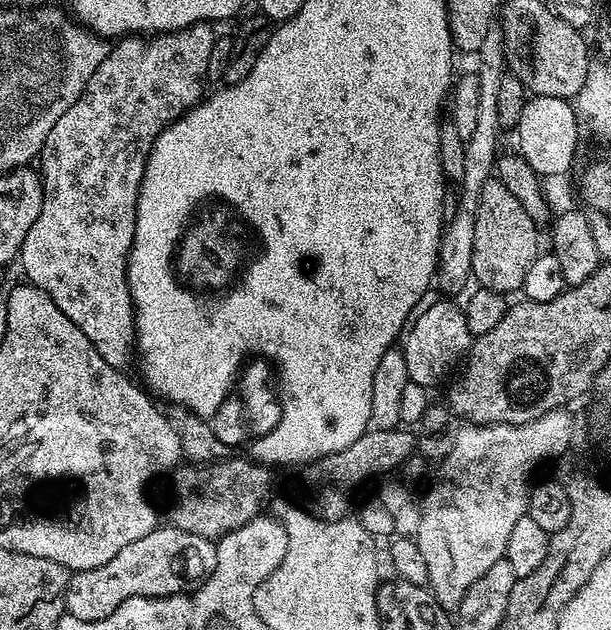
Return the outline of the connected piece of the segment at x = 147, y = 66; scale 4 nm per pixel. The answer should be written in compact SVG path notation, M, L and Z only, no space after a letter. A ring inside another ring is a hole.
M194 23L190 27L185 27L179 31L158 33L147 39L142 37L119 38L115 42L118 44L115 47L113 44L107 50L104 61L100 61L96 73L92 73L92 77L88 77L80 97L68 109L68 113L64 113L52 126L41 150L40 162L42 161L42 167L40 166L40 176L43 204L40 206L40 215L37 217L36 223L28 230L28 235L22 242L20 264L22 263L23 269L26 270L25 278L44 293L48 293L48 297L52 297L52 301L56 301L60 313L64 313L64 317L68 317L68 321L72 321L72 325L76 325L76 329L80 329L80 333L84 333L84 337L88 337L88 341L92 341L92 345L96 345L96 353L100 353L100 357L104 357L104 361L108 361L108 365L119 369L126 369L126 366L132 363L136 355L134 302L130 296L130 286L126 280L126 259L130 256L132 241L136 233L136 205L138 204L138 194L144 177L144 169L155 137L169 123L176 122L184 112L196 106L203 98L202 83L204 84L206 79L208 57L212 57L212 45L216 38L216 32L212 28L213 26L210 23Z

